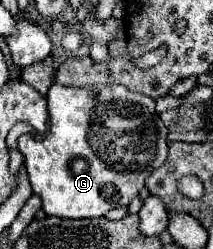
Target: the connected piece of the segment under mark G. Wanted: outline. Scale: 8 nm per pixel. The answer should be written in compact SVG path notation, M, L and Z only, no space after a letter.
M52 83L46 99L48 99L50 127L48 127L48 133L44 135L44 139L34 139L34 135L20 135L20 139L18 139L20 153L26 159L26 167L28 167L28 177L30 177L32 191L42 199L42 209L46 211L46 215L56 215L56 217L66 217L66 219L104 217L110 209L120 207L120 205L128 205L132 201L132 197L138 195L144 189L144 179L166 161L166 153L168 153L168 129L164 129L164 123L160 121L160 117L156 113L154 99L150 99L150 97L146 97L142 93L134 93L134 91L130 91L130 89L122 87L122 85L100 85L100 87L78 89L78 87L66 87L66 85L60 85L60 83Z

